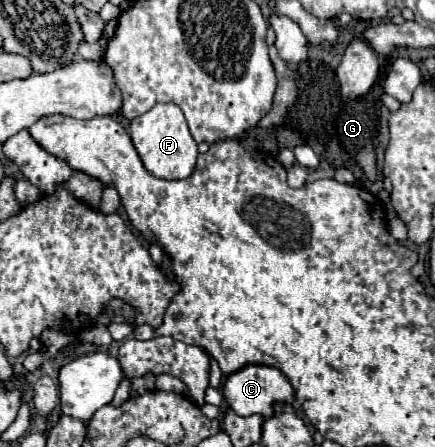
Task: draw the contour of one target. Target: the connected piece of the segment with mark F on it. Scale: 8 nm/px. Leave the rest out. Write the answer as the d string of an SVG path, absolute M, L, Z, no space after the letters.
M161 103L143 113L141 117L133 119L129 125L129 135L133 145L145 165L145 169L161 179L187 179L197 161L197 143L189 133L187 121L183 111L175 103Z

